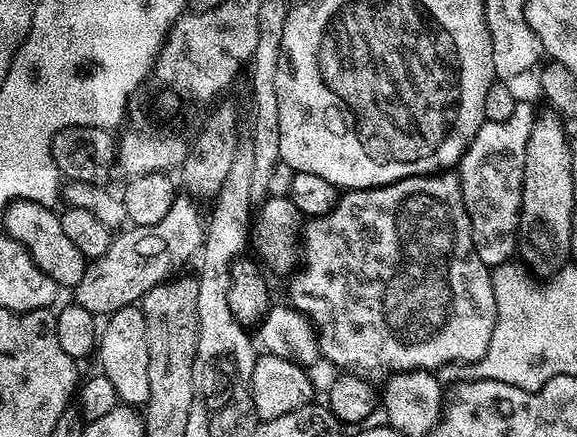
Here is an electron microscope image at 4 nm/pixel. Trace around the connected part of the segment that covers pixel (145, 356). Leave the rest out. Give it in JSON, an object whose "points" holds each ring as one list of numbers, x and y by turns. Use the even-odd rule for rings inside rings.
{"points":[[142,307,122,308,106,317,97,341,98,356,103,367,101,374,113,382,113,390,117,390,120,401,127,406,146,405,149,398,149,350]]}

